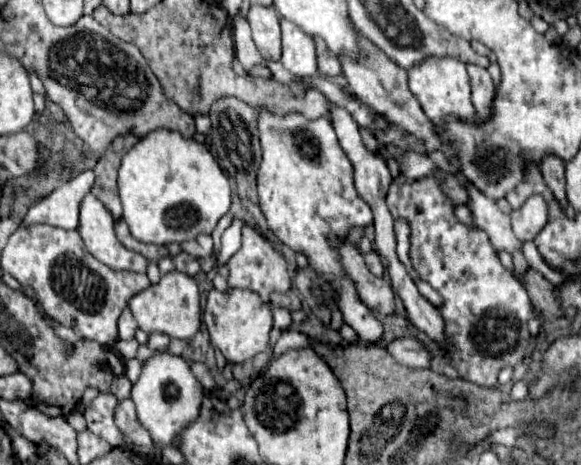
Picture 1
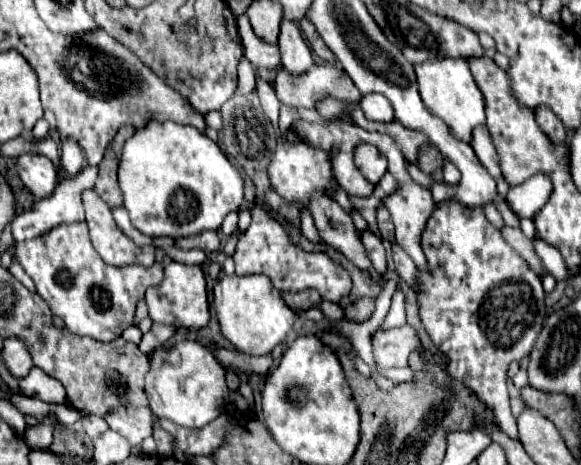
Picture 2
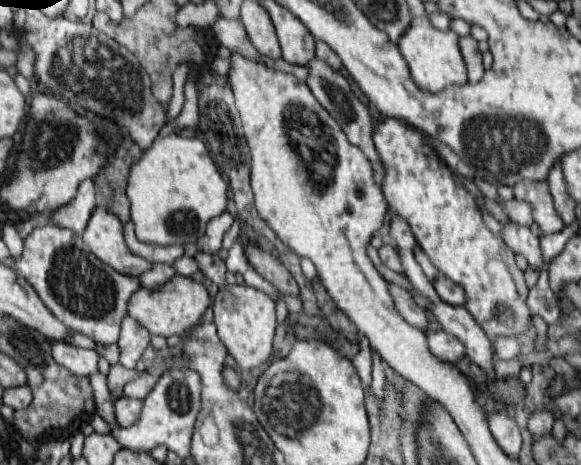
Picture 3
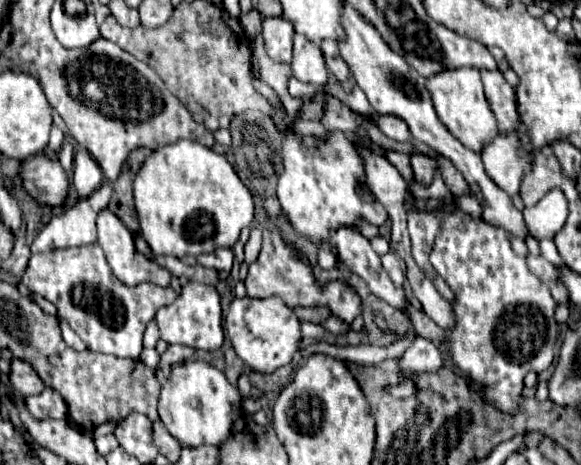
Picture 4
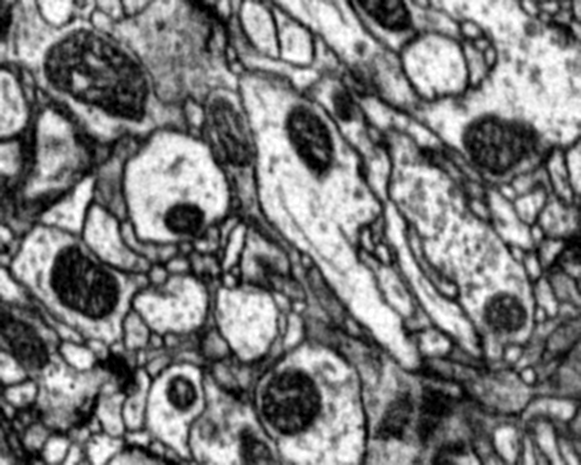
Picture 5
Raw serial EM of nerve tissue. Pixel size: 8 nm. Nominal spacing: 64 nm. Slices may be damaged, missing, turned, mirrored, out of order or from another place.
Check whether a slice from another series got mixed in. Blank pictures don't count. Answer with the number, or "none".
none

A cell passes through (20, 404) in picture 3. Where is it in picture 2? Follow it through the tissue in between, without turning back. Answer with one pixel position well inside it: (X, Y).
(38, 384)

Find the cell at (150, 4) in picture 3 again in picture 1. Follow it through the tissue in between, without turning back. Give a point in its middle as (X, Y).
(189, 41)

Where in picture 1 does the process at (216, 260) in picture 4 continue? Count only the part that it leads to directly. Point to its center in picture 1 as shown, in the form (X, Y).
(201, 247)

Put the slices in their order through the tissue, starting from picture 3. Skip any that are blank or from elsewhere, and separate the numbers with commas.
3, 5, 1, 4, 2

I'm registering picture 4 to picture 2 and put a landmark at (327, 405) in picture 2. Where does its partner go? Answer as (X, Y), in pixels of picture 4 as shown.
(341, 422)

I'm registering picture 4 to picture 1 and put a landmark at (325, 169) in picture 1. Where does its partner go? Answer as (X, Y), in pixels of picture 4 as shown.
(342, 177)

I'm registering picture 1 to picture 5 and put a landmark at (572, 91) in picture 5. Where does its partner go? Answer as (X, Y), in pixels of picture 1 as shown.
(573, 112)

